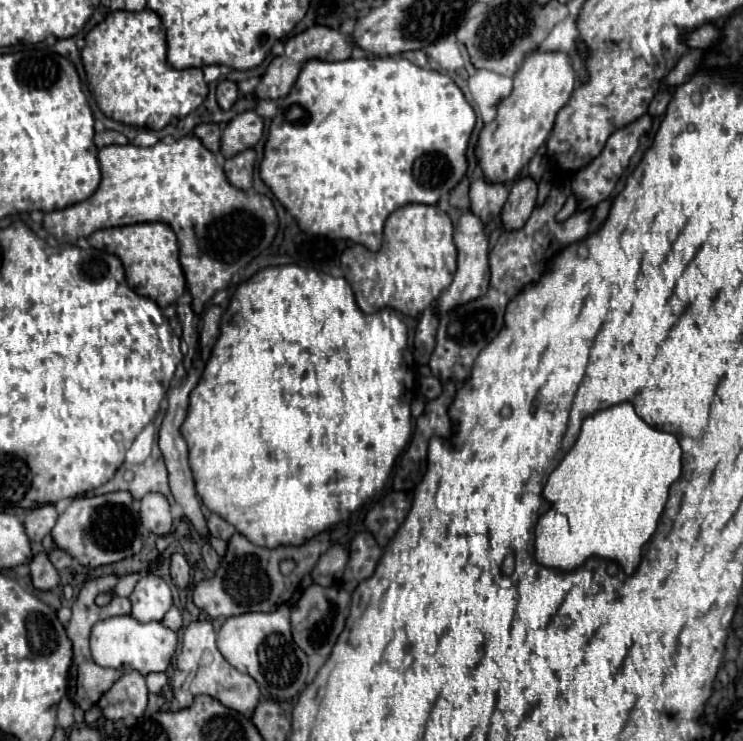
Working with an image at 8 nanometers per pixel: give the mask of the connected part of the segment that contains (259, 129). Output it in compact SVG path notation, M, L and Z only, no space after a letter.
M245 111L237 117L233 117L223 135L221 135L221 155L233 157L235 153L241 153L243 149L253 147L263 135L263 119L255 111Z

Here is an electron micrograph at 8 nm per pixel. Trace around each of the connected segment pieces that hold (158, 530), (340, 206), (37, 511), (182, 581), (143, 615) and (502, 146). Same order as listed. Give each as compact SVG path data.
M149 493L141 499L139 517L143 527L155 535L167 535L171 531L173 517L169 511L169 503L159 493Z
M391 57L347 59L347 61L331 61L331 63L311 59L303 65L299 79L295 81L289 95L277 101L277 115L271 119L269 125L269 135L263 151L263 161L259 165L259 175L263 183L273 191L273 195L279 199L279 203L297 219L301 231L309 235L325 235L329 239L351 239L355 243L365 245L369 251L379 251L383 223L397 207L403 207L407 203L435 205L437 201L447 197L453 191L453 187L463 179L467 171L465 151L473 127L475 127L473 107L467 103L467 99L463 97L461 89L453 83L453 79L439 71L431 71L431 69L427 71L413 65L407 59L391 59Z
M41 505L41 507L29 509L23 521L29 541L41 541L45 535L49 535L55 521L57 521L57 511L53 505Z
M175 553L171 557L171 581L177 589L187 589L189 585L189 563L181 553Z
M149 573L137 581L133 593L129 595L129 601L131 617L137 621L161 621L173 605L173 593L161 577Z
M533 51L525 57L521 69L513 77L513 93L505 97L497 115L487 123L475 145L475 157L487 181L515 181L521 169L527 167L537 149L547 141L557 111L569 101L575 89L575 73L567 53Z

